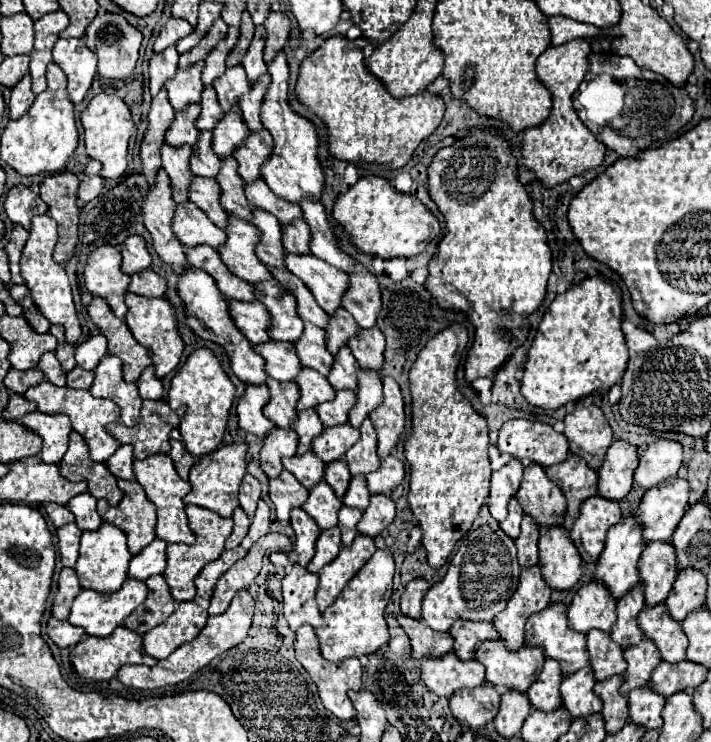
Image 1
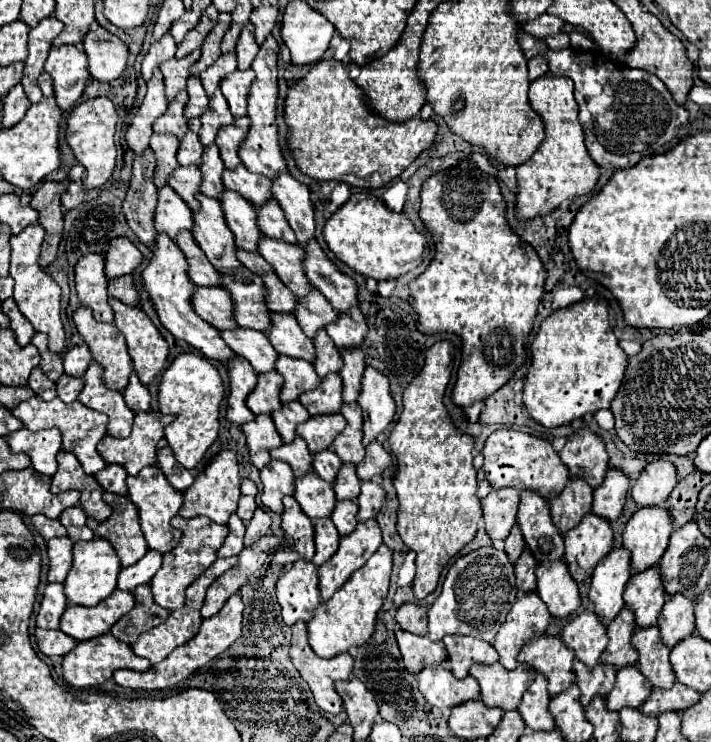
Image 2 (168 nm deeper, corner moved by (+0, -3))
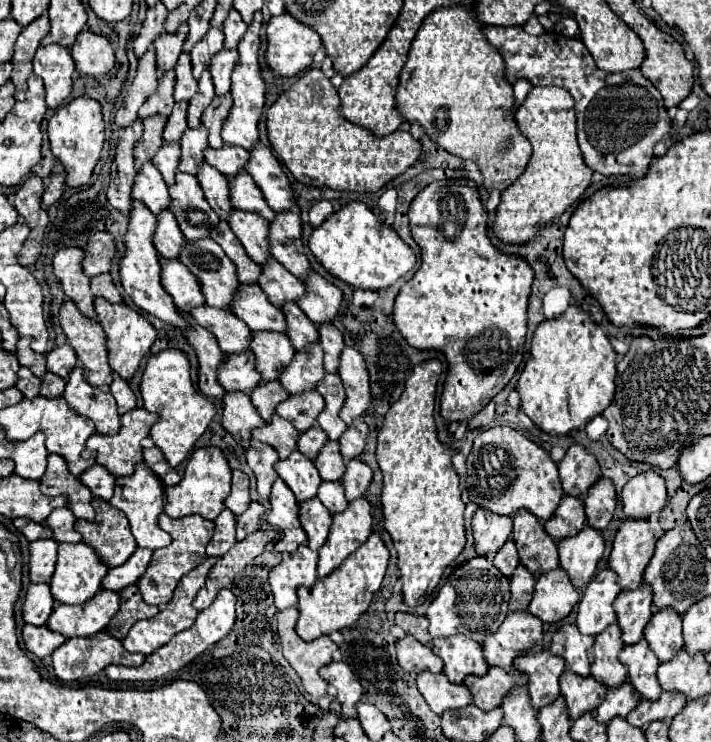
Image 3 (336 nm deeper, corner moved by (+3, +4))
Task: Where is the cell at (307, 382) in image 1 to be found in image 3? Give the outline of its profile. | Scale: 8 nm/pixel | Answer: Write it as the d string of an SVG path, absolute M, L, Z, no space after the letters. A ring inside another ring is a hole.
M254 332L250 350L256 354L256 366L260 368L264 382L278 380L280 372L292 362L296 354L288 336L278 332Z

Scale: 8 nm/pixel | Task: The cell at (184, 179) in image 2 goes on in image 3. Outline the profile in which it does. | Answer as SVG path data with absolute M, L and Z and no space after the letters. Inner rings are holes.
M164 142L164 146L160 148L160 152L152 158L152 164L162 172L164 182L168 186L174 186L174 176L178 170L178 162L180 162L180 144L172 142Z

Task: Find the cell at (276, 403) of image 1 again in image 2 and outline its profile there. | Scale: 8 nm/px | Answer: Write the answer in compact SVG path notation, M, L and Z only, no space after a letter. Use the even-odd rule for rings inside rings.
M267 371L259 375L259 387L251 391L247 397L247 407L251 407L253 413L271 413L281 407L279 391L283 385L283 377L277 371Z

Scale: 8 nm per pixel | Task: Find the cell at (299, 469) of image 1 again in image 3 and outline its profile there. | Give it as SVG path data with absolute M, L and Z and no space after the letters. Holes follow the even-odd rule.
M272 416L272 422L266 424L264 428L256 428L252 436L276 448L282 460L286 460L296 450L296 442L298 442L298 430L280 416Z

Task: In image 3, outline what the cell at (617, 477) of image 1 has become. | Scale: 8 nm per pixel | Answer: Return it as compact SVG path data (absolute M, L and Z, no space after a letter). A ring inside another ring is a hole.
M600 478L586 494L584 498L586 502L586 516L588 516L588 524L604 530L608 526L608 522L614 516L616 510L616 488L612 486L612 480L608 478Z

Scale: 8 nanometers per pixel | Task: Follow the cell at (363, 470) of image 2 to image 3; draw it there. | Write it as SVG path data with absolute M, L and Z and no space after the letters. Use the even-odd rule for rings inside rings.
M354 420L348 426L348 432L338 440L340 442L340 452L344 456L344 460L352 460L352 458L360 458L366 446L366 438L368 438L368 426L366 422Z

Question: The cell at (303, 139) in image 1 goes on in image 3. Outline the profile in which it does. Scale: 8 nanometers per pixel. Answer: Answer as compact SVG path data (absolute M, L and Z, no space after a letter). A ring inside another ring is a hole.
M256 12L252 24L248 26L248 32L238 44L238 54L240 54L240 64L236 66L236 72L232 74L232 98L234 106L232 112L228 114L228 120L222 128L222 138L226 144L232 146L242 146L244 150L252 152L256 144L260 144L258 136L258 120L264 110L264 92L266 92L266 82L262 78L262 68L258 62L258 50L260 50L260 28L262 28L262 12Z

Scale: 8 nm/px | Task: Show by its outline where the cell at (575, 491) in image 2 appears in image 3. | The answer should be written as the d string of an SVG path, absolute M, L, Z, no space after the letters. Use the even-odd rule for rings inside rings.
M564 494L556 512L552 518L544 522L544 530L554 538L562 540L566 536L574 536L580 532L580 528L586 524L586 514L584 514L584 500L580 496L568 496Z

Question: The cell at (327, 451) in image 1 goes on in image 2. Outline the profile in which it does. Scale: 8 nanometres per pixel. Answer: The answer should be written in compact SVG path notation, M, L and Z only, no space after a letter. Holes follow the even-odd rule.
M339 413L337 415L311 415L307 423L301 423L297 427L297 435L301 435L307 441L311 453L317 453L331 447L335 435L343 431L345 425L347 421Z

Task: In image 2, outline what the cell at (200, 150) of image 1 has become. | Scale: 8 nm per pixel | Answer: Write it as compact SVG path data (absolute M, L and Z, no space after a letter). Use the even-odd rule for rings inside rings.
M199 119L187 121L187 135L183 135L183 139L179 141L179 151L177 151L177 161L181 165L199 165L201 163L203 145L199 143L199 129L201 129Z

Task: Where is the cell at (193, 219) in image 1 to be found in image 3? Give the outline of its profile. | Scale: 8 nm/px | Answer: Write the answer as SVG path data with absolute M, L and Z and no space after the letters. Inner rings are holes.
M152 162L144 164L144 168L138 170L136 190L132 192L132 200L146 204L156 216L162 210L168 210L172 198L168 194L168 186L164 184L160 172L154 168Z

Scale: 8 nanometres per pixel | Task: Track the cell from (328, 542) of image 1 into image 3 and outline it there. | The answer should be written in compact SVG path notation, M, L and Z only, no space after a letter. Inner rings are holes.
M318 498L300 502L300 522L308 534L308 548L320 550L326 544L332 526L332 514L328 508L324 508Z

